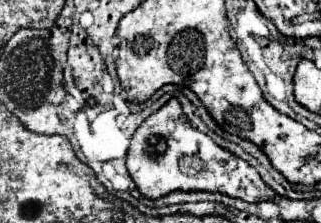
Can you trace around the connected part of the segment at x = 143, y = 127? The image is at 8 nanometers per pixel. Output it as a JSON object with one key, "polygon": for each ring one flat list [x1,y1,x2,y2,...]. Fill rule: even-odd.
{"polygon":[[175,97,139,125,139,129,131,137,131,145,127,151,127,169,139,191,149,199,159,199,175,189,181,189,225,193,229,197,239,197,247,203,259,203,267,201,271,193,269,185,263,183,255,167,235,157,227,149,219,147,209,135,195,129],[161,137,167,141,167,149,163,155,155,157,155,143]]}

